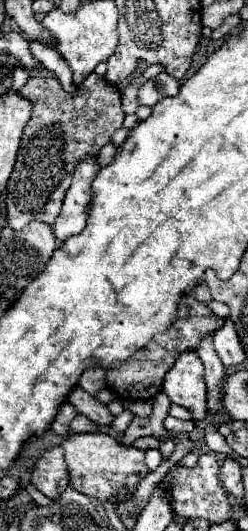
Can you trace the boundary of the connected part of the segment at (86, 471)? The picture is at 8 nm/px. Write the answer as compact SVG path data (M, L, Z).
M71 433L61 443L65 451L65 463L69 471L69 485L79 493L91 495L103 505L109 497L117 495L117 489L129 487L135 491L137 483L149 473L145 465L145 453L139 449L125 449L119 441L109 433Z

